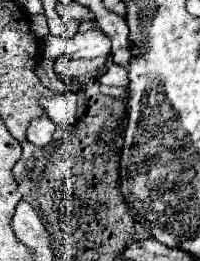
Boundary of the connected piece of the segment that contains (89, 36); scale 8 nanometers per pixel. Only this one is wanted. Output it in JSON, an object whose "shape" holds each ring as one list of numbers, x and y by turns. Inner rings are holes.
{"shape":[[100,28,76,32,68,48,70,58,100,58,100,56,110,56,110,52,112,52,112,42]]}

